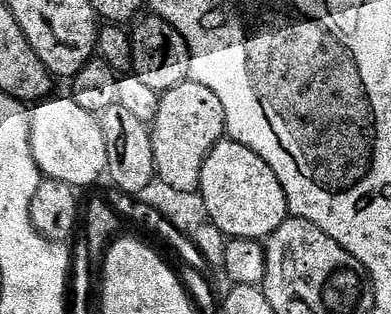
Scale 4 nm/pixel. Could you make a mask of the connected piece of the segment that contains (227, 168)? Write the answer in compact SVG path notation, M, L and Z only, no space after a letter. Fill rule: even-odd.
M223 139L207 155L201 168L199 190L209 212L212 228L226 233L226 238L260 242L267 239L290 216L287 195L271 167L251 147Z

